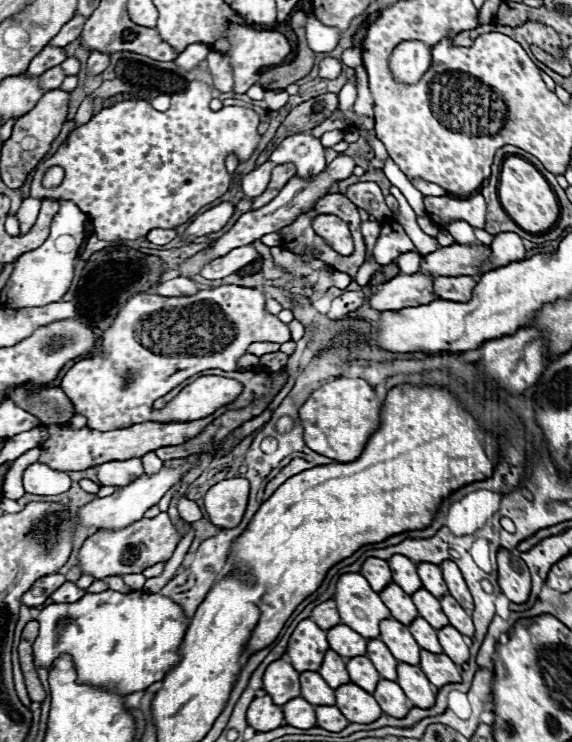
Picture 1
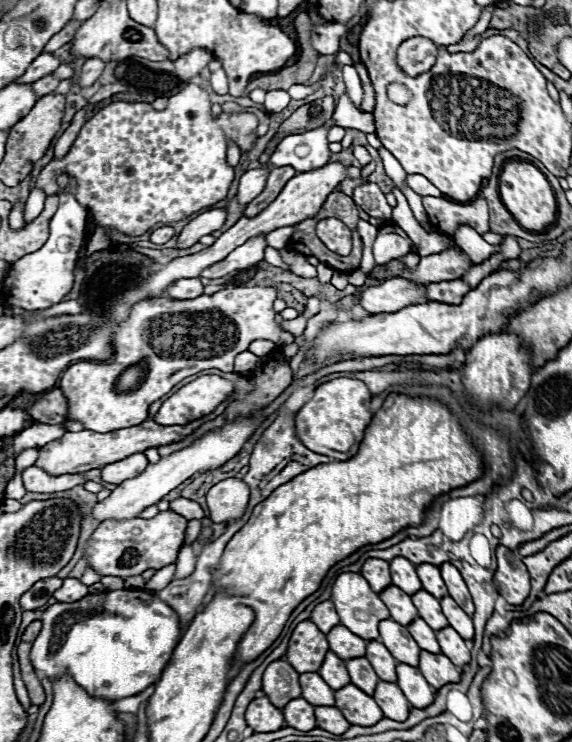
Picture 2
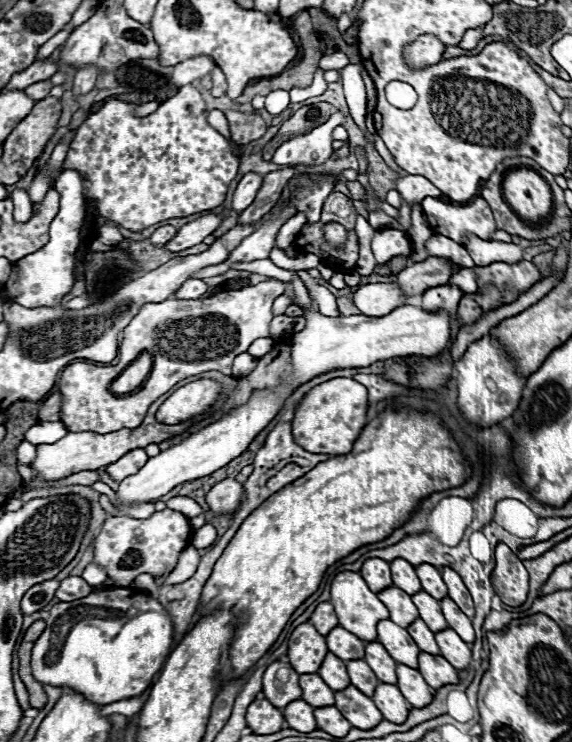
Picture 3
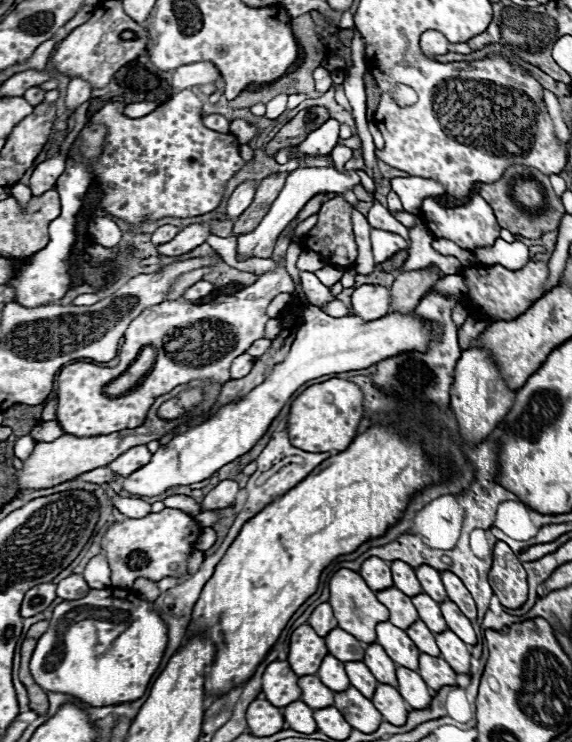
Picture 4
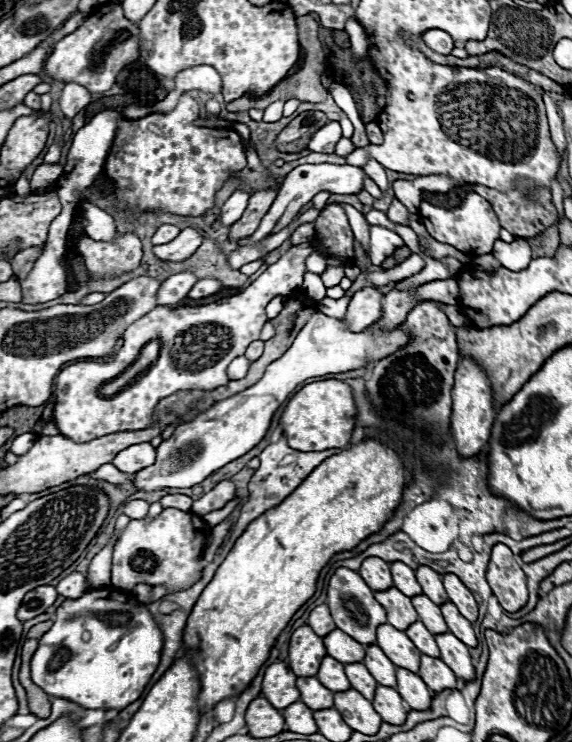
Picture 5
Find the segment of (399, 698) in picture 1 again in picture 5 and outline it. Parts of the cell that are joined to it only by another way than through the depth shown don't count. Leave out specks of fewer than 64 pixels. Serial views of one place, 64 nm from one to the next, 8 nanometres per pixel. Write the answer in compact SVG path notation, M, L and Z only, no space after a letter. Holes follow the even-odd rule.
M378 686L372 704L384 722L388 722L388 724L404 724L406 722L408 710L404 708L404 700L400 698L400 694L394 688Z

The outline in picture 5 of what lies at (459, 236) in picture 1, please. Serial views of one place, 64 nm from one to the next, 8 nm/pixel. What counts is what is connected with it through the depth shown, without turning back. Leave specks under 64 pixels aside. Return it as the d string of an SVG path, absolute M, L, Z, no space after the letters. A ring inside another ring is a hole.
M516 238L514 242L496 240L492 254L500 260L500 264L502 264L504 268L510 268L510 270L522 270L522 268L526 268L526 266L530 264L530 260L532 260L530 244L528 244L524 238Z

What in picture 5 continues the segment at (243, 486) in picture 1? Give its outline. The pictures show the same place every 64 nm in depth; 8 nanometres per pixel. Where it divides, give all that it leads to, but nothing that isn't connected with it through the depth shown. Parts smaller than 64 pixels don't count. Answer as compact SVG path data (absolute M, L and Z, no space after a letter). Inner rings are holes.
M222 480L218 482L208 494L204 494L202 498L198 498L194 504L192 504L192 512L198 514L198 516L204 516L208 512L214 512L214 510L220 510L228 500L234 498L234 484L230 480Z

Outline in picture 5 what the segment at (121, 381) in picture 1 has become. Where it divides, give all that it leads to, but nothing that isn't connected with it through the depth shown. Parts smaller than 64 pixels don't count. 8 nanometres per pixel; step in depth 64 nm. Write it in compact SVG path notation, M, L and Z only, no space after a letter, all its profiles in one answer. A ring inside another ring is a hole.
M310 242L292 246L276 264L258 276L246 290L236 296L222 298L206 306L156 306L146 316L130 324L122 336L122 348L106 358L96 358L90 362L78 362L66 366L56 376L56 404L54 404L54 424L60 434L84 444L86 440L96 440L98 436L108 436L114 432L136 432L138 428L150 428L154 424L156 404L180 390L214 390L228 382L228 364L244 356L250 342L258 340L262 326L266 324L264 308L278 294L290 294L302 286L306 274L306 258L314 252ZM146 340L162 340L162 350L156 364L148 366L134 382L112 398L102 398L98 388L106 384L126 364L138 356Z

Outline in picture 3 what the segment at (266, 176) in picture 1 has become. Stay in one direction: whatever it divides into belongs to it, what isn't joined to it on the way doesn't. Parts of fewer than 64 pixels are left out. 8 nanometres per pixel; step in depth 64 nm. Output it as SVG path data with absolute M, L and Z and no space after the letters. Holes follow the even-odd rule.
M252 172L246 174L240 180L240 184L238 184L236 192L234 192L232 210L234 212L242 212L242 208L248 208L250 206L250 200L254 200L254 196L256 196L256 192L258 192L260 186L262 186L262 176L252 174Z

